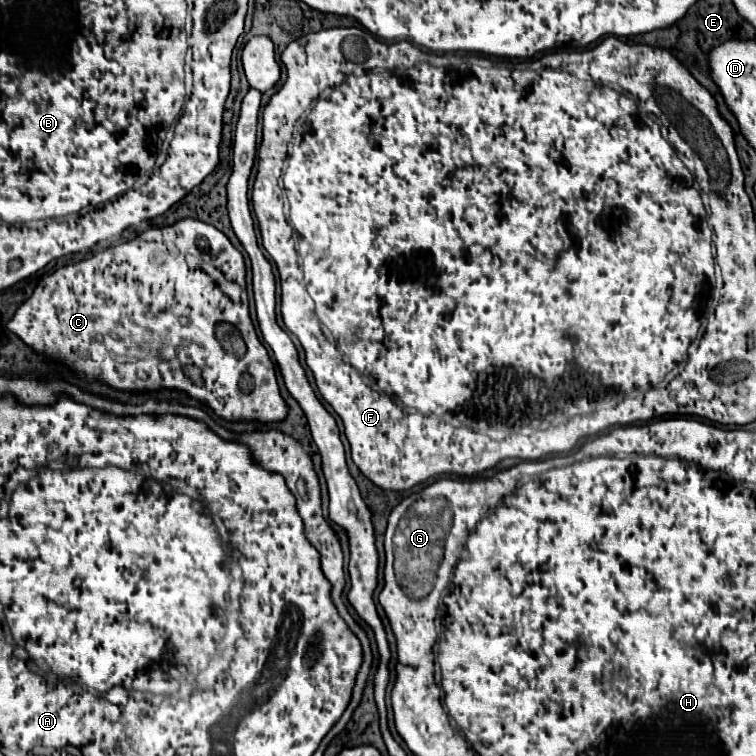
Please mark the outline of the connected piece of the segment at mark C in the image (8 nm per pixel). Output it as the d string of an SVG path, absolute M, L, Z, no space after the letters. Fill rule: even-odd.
M187 217L175 225L149 226L148 232L133 241L109 247L85 261L58 268L53 275L43 277L33 295L17 309L9 321L9 329L17 333L37 353L61 359L73 371L87 379L101 379L115 389L143 391L143 389L181 389L191 397L207 403L219 417L237 421L281 421L287 415L287 405L279 393L275 365L255 333L255 325L249 317L247 295L239 305L233 305L221 291L215 291L215 279L203 269L189 269L185 253L201 255L203 261L221 269L227 279L245 287L245 263L243 255L231 245L231 241L213 225ZM187 317L189 325L181 325L179 319ZM217 321L229 321L237 325L241 337L247 343L247 353L241 359L225 357L225 351L215 339L213 327Z

